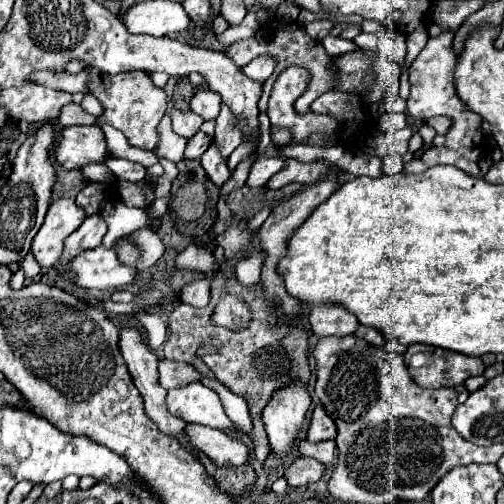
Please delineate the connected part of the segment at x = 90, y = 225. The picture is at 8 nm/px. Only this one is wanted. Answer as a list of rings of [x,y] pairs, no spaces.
[[[101,214],[87,216],[85,222],[65,240],[65,252],[61,254],[55,268],[57,266],[67,266],[67,260],[71,260],[71,256],[77,256],[83,250],[99,246],[105,232],[107,232],[107,222],[103,220]]]

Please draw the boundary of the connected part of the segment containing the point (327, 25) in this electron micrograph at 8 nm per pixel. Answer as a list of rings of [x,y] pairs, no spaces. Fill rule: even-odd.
[[[323,20],[323,22],[313,22],[313,24],[305,26],[305,34],[307,34],[309,38],[323,40],[323,38],[329,34],[329,30],[331,30],[331,28],[333,28],[333,24],[331,24],[331,22],[327,22],[327,20]]]

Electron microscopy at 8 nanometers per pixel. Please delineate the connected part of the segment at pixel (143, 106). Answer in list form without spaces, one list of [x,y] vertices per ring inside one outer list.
[[[91,70],[89,92],[101,102],[103,114],[97,118],[97,124],[111,124],[113,128],[121,130],[131,146],[153,150],[159,144],[159,120],[167,108],[167,96],[161,88],[157,88],[145,72],[123,72],[117,76],[107,76],[97,70]]]

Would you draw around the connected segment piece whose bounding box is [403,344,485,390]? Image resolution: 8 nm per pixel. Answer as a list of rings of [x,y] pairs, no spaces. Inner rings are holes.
[[[411,344],[407,348],[405,362],[409,362],[409,358],[415,352],[431,352],[433,354],[433,362],[413,370],[411,368],[411,378],[425,390],[429,388],[441,388],[441,386],[457,386],[463,384],[467,378],[471,376],[481,376],[485,372],[485,364],[481,362],[481,358],[471,358],[471,356],[463,356],[459,352],[451,352],[445,348],[435,348],[435,346],[427,346],[427,344]]]

